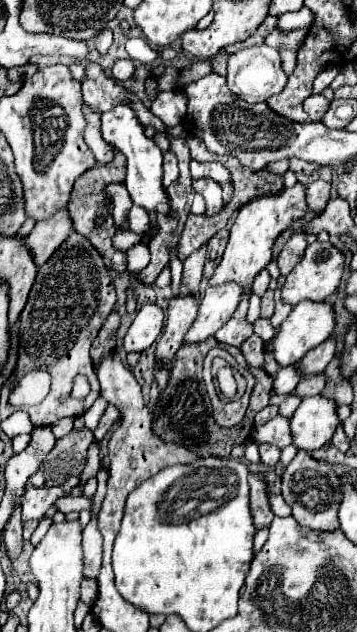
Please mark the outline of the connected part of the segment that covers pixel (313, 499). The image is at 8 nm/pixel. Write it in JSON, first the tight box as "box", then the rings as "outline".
{"box":[282,450,340,532],"outline":[[[300,450],[282,478],[282,496],[292,506],[292,516],[300,526],[320,532],[336,530],[340,526],[338,524],[340,482],[338,482],[338,474],[330,468],[328,462],[314,460],[310,454]]]}

